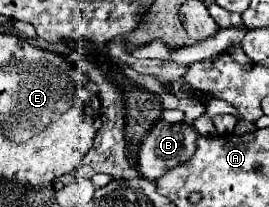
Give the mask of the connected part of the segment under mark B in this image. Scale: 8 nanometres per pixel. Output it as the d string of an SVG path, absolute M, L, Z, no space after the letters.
M160 120L152 132L148 134L148 140L144 140L144 144L140 146L140 158L138 158L138 166L144 178L148 180L158 180L160 176L164 176L170 168L176 168L180 164L186 164L192 154L196 152L196 138L198 132L194 130L194 126L186 124L186 122L176 122L170 124L166 120Z

